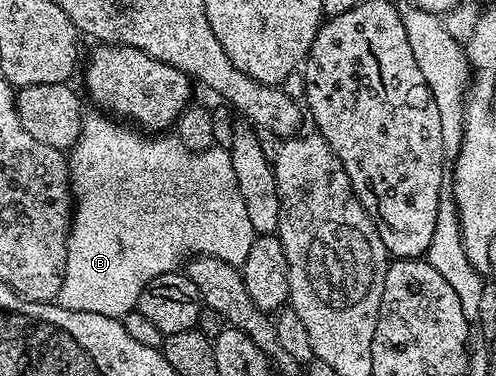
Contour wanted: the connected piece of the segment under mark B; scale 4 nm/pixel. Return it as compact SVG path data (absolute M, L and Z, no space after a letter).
M91 111L84 112L84 125L80 131L80 137L67 157L68 179L76 205L72 213L72 226L68 230L68 253L64 267L64 281L58 297L60 307L75 312L89 312L90 314L122 318L139 305L142 290L151 280L167 272L177 271L181 267L182 261L189 255L188 251L192 251L192 254L213 256L227 264L243 265L246 254L250 254L250 246L257 238L257 232L250 224L246 207L243 206L242 194L239 193L239 187L235 180L234 167L231 166L229 149L224 146L213 146L205 149L204 152L192 152L175 134L145 134L143 131L133 130L131 127L117 122L103 111Z

